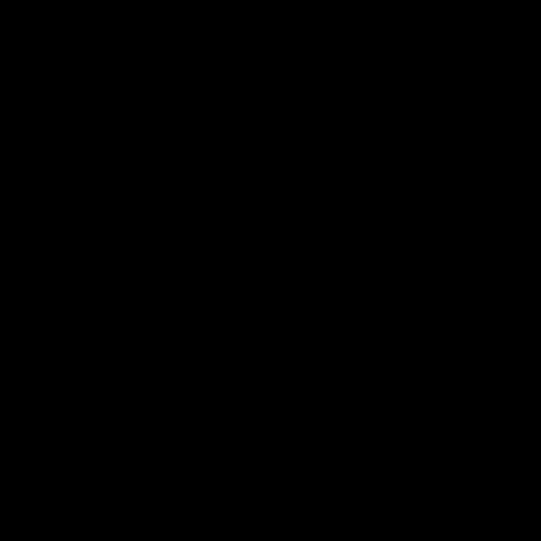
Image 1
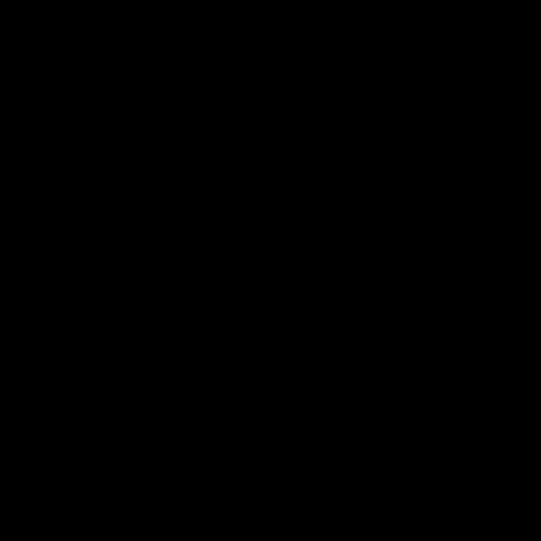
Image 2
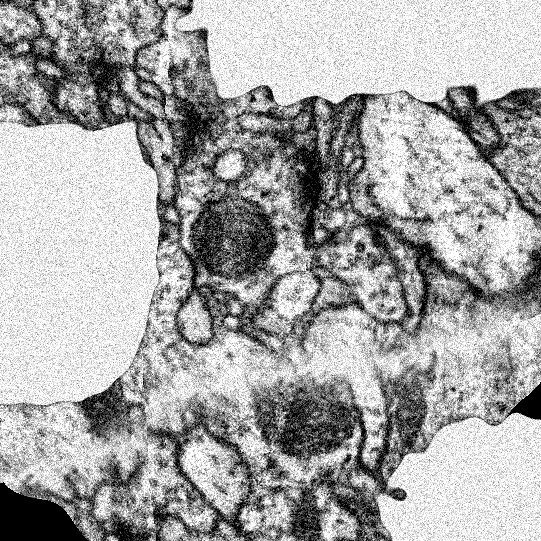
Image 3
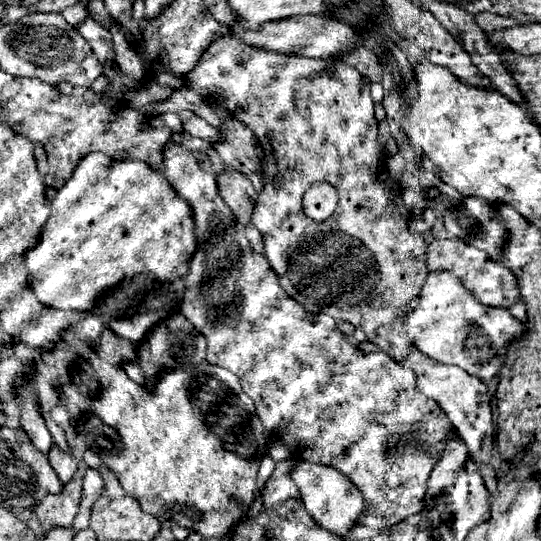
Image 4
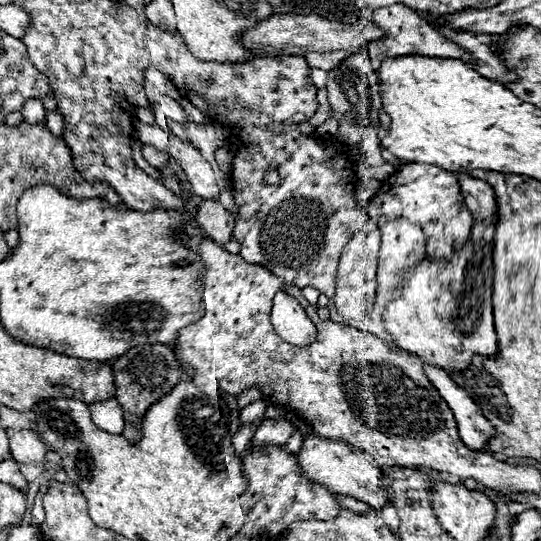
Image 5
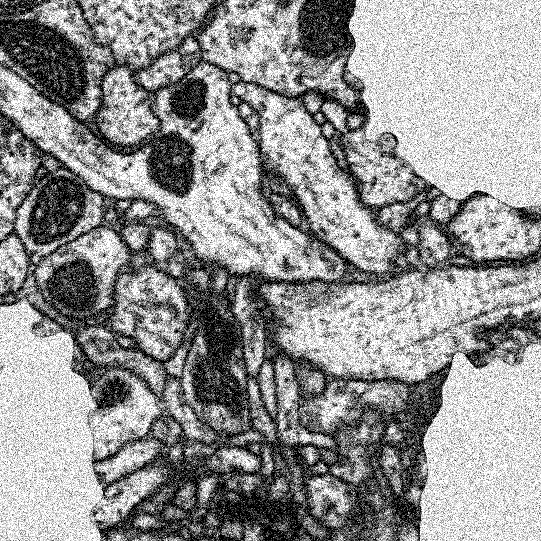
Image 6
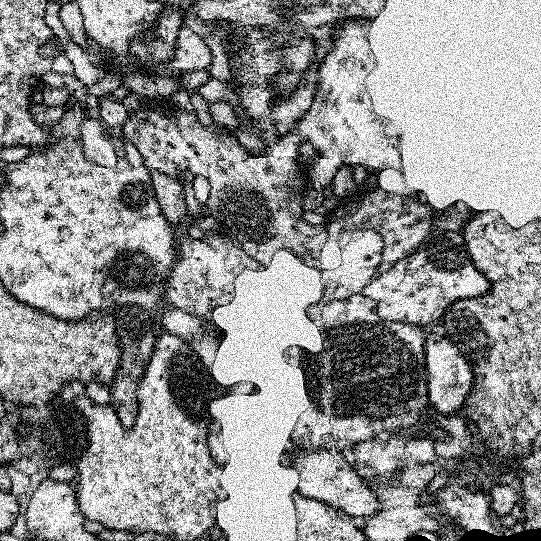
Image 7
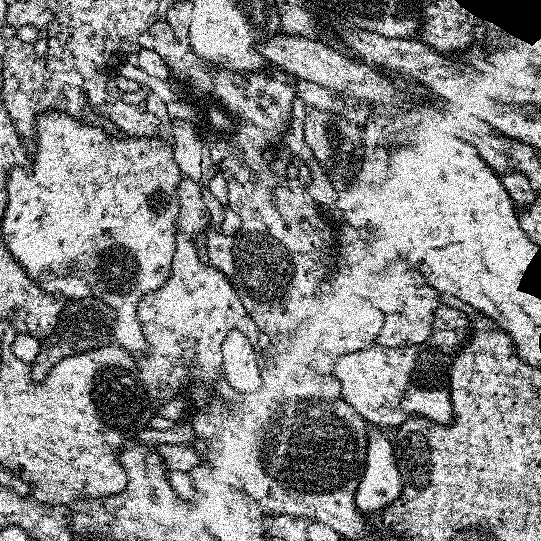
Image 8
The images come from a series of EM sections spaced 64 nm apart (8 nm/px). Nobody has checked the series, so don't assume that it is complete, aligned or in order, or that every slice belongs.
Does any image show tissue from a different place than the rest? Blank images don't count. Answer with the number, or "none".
6

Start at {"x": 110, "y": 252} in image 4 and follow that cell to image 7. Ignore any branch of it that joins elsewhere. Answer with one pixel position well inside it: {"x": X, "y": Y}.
{"x": 92, "y": 232}

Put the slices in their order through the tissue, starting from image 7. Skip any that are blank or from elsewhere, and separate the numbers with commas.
7, 8, 5, 3, 4

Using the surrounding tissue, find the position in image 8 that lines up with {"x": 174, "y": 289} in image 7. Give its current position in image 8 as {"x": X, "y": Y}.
{"x": 156, "y": 320}

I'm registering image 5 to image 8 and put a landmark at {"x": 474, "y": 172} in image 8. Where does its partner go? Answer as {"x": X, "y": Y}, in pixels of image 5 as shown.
{"x": 466, "y": 79}

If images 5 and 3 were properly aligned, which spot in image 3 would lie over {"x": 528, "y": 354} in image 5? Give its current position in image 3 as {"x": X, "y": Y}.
{"x": 458, "y": 394}

